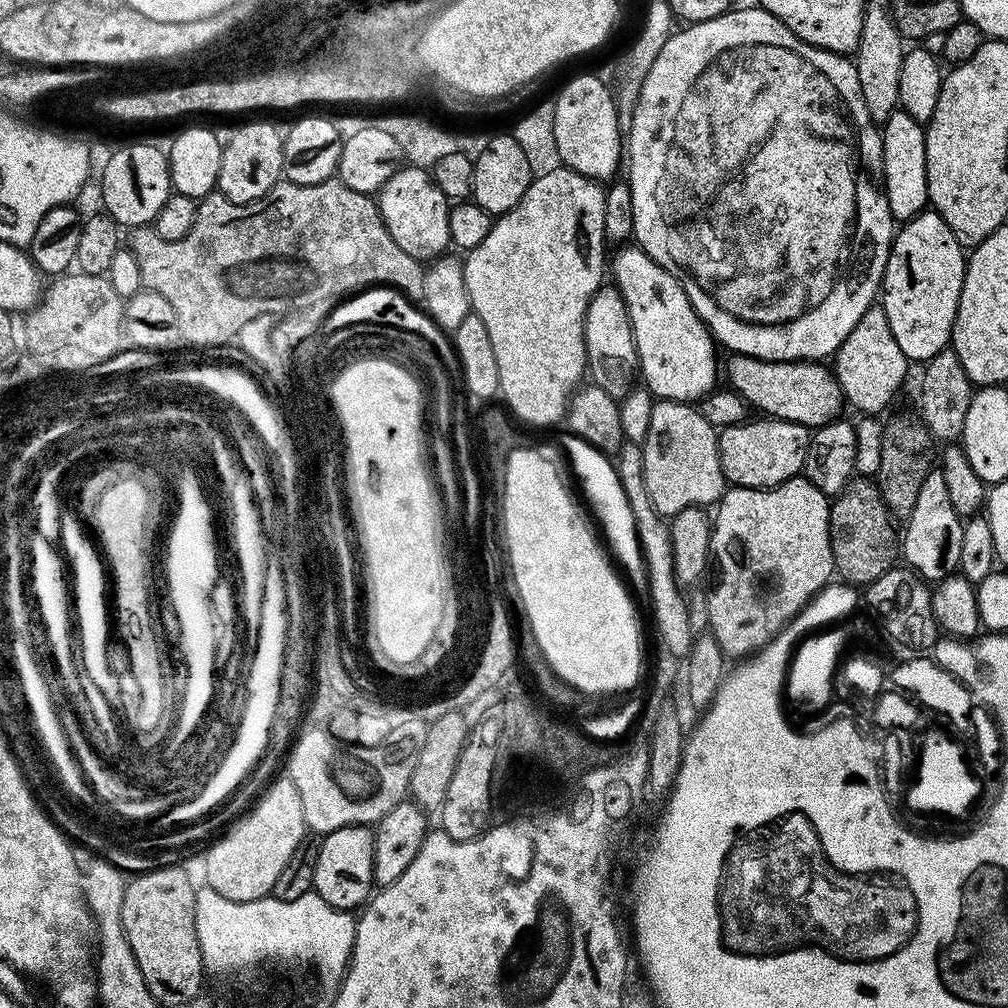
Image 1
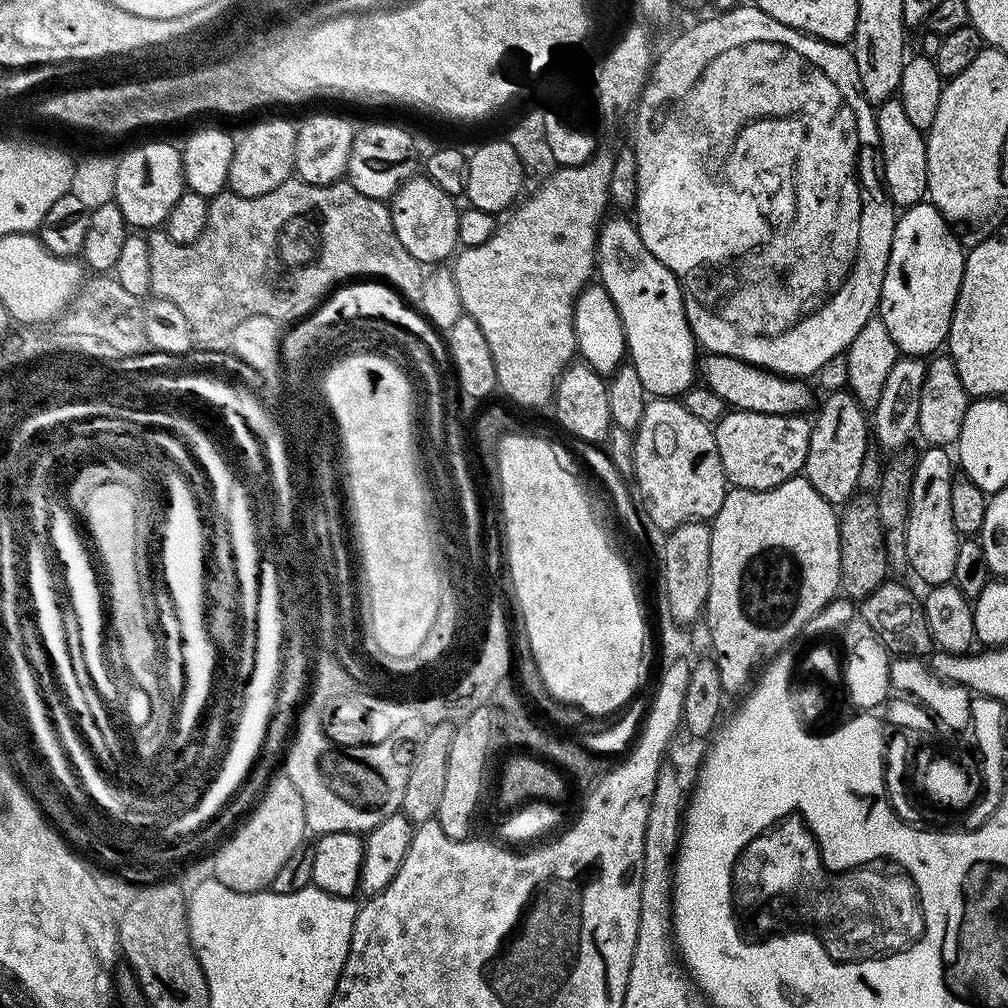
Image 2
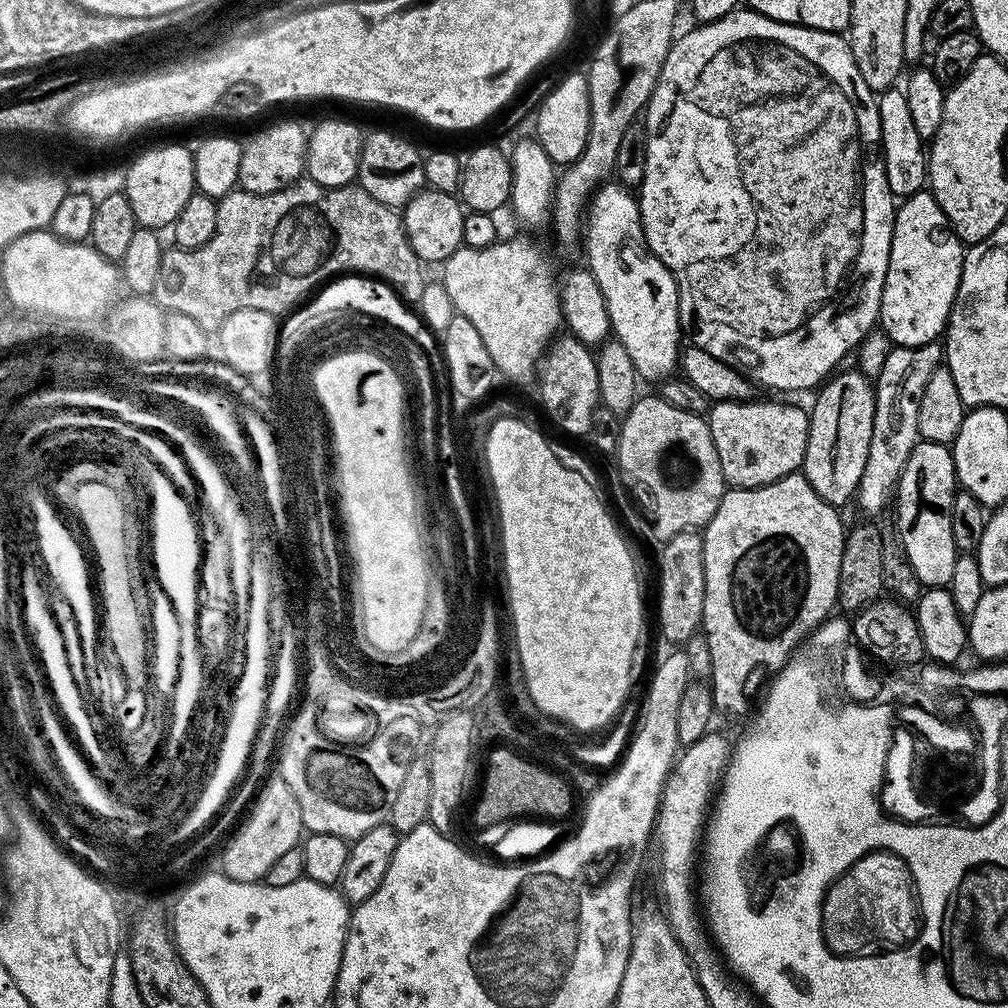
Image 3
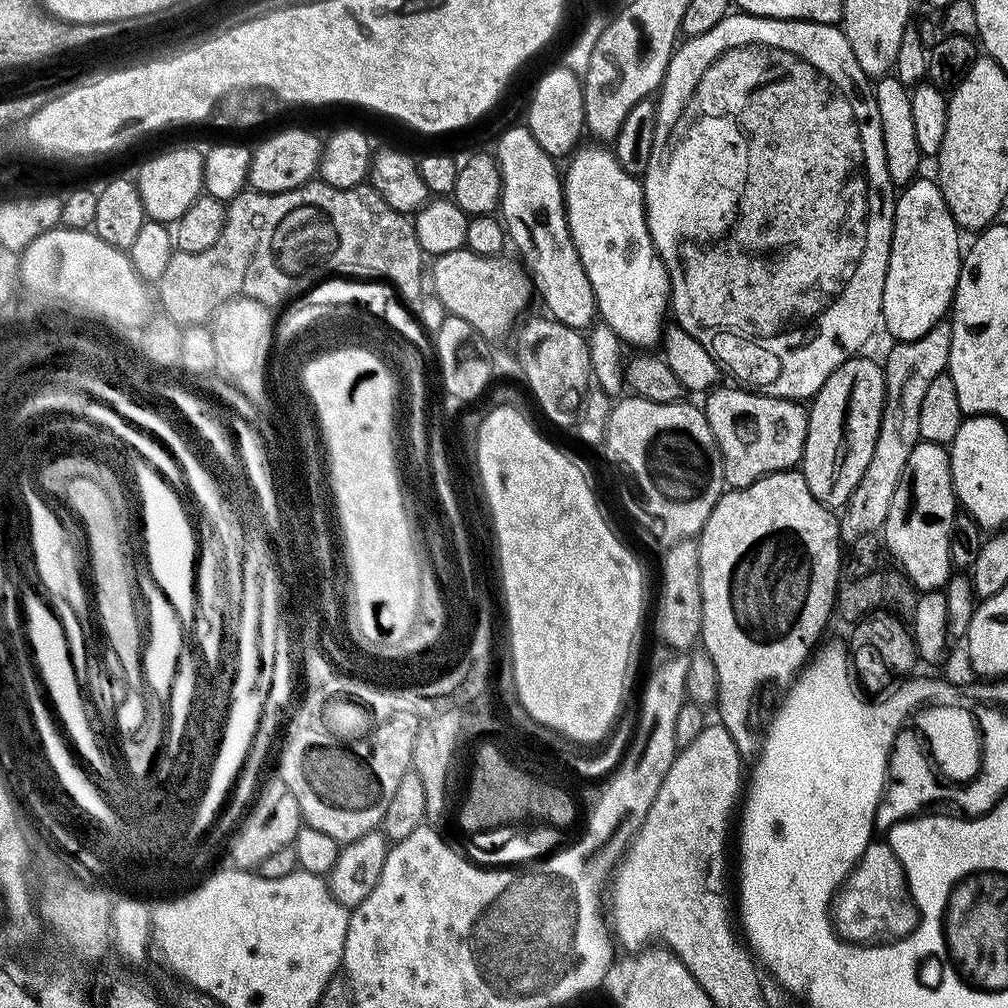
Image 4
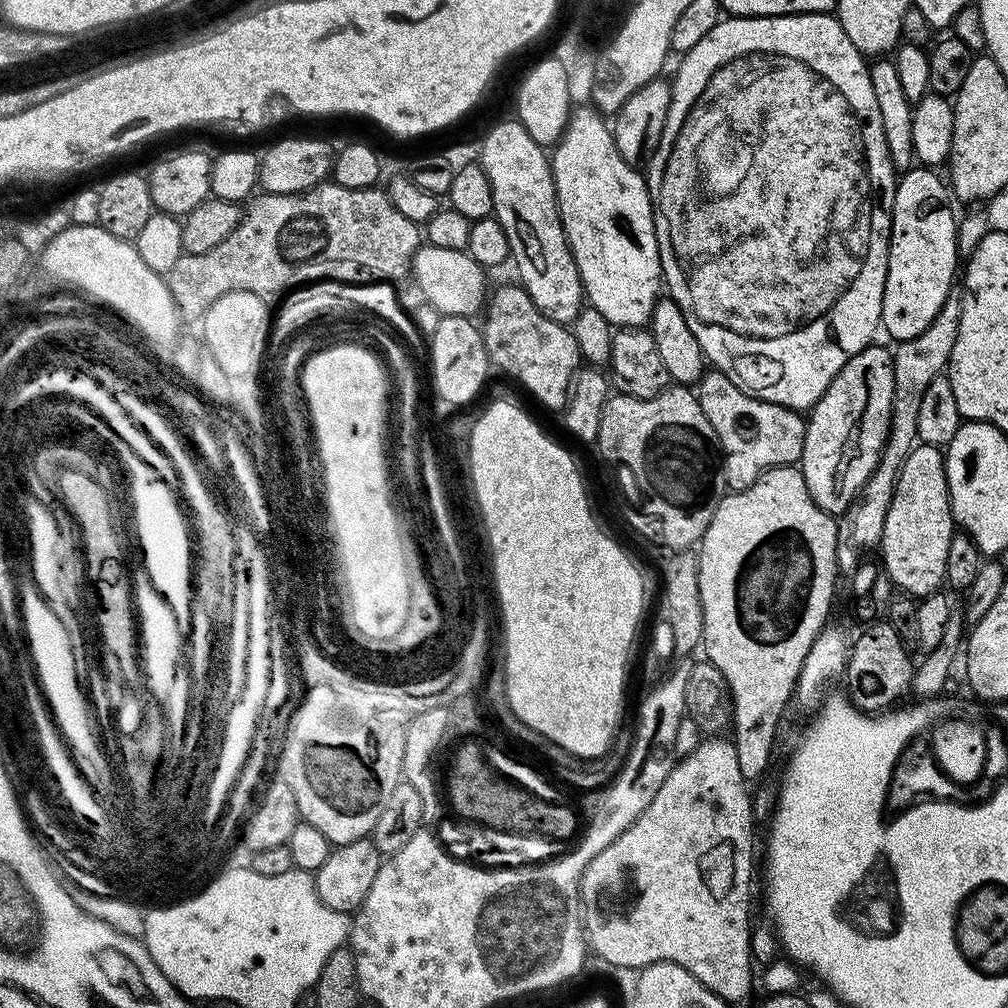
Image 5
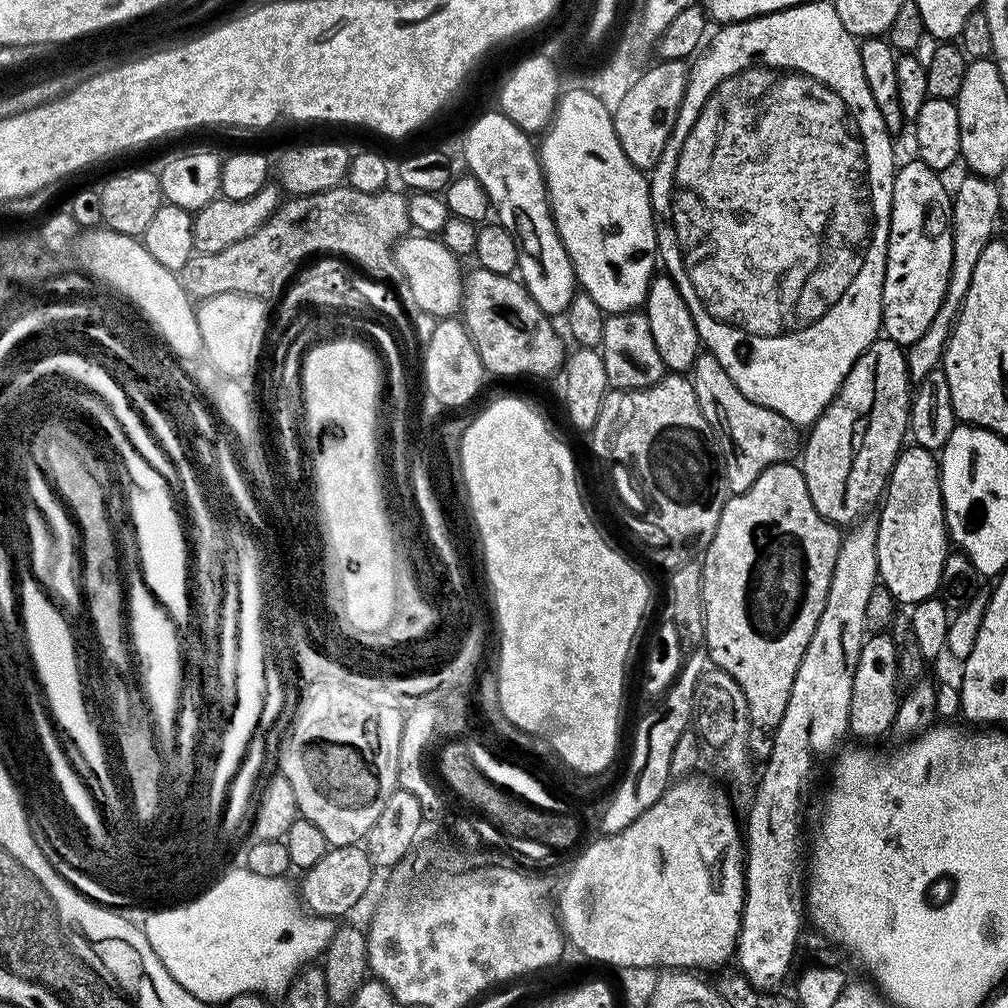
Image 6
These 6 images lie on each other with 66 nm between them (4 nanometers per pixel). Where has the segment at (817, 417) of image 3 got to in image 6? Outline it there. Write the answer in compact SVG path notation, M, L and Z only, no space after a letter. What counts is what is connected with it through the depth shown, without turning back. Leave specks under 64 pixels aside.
M877 338L869 348L862 353L854 362L854 366L850 366L850 374L846 374L846 378L842 382L842 386L838 390L838 394L828 403L826 410L816 419L816 423L811 425L809 434L802 444L802 460L804 456L804 464L802 463L802 471L806 478L806 490L810 490L810 502L814 502L814 510L818 510L818 514L822 514L822 518L826 518L830 523L837 526L851 526L857 520L869 515L877 507L878 501L883 497L887 486L888 479L892 473L892 467L897 456L900 455L905 447L906 437L909 435L908 414L912 402L912 394L914 391L914 381L912 375L908 373L908 357L905 349L901 345L894 343L893 340L887 338Z

